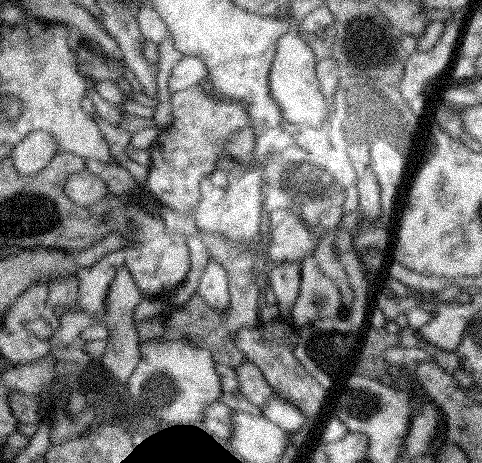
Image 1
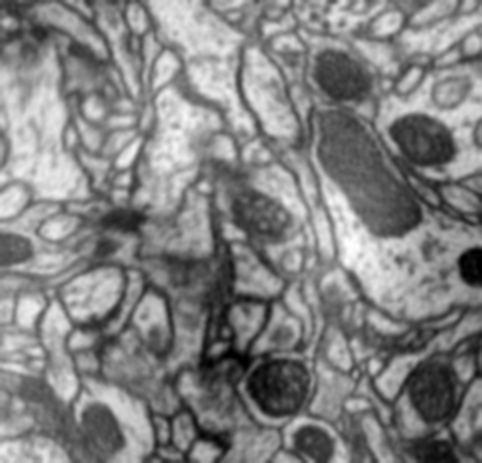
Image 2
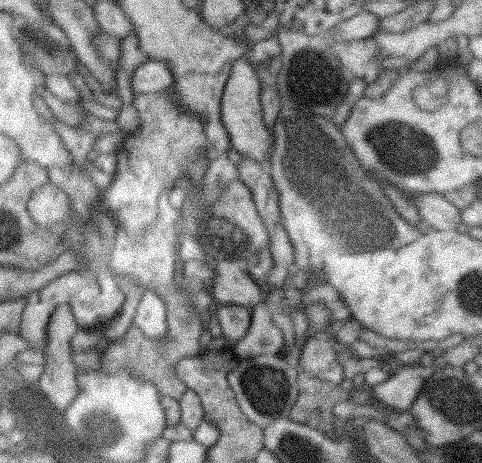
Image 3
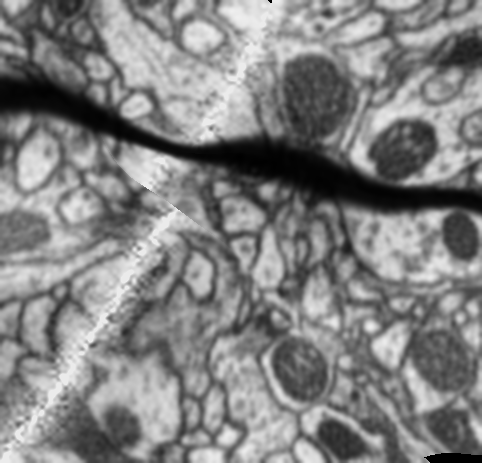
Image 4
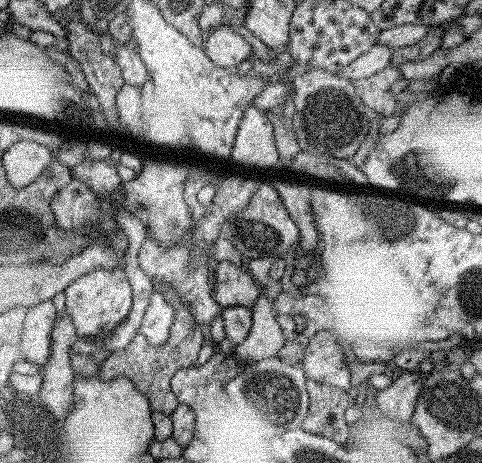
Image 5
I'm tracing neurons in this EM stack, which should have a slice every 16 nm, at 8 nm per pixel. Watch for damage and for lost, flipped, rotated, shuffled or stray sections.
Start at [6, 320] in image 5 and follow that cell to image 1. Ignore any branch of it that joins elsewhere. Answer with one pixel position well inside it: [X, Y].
[30, 308]

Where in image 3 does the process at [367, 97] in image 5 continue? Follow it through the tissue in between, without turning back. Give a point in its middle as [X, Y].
[359, 57]

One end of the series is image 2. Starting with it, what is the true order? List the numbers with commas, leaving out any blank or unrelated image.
2, 1, 3, 4, 5

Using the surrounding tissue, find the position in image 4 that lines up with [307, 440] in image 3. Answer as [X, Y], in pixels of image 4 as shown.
[346, 428]

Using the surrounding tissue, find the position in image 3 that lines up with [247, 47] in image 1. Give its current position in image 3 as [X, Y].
[207, 63]

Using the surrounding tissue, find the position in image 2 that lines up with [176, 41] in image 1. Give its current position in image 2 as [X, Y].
[157, 31]

